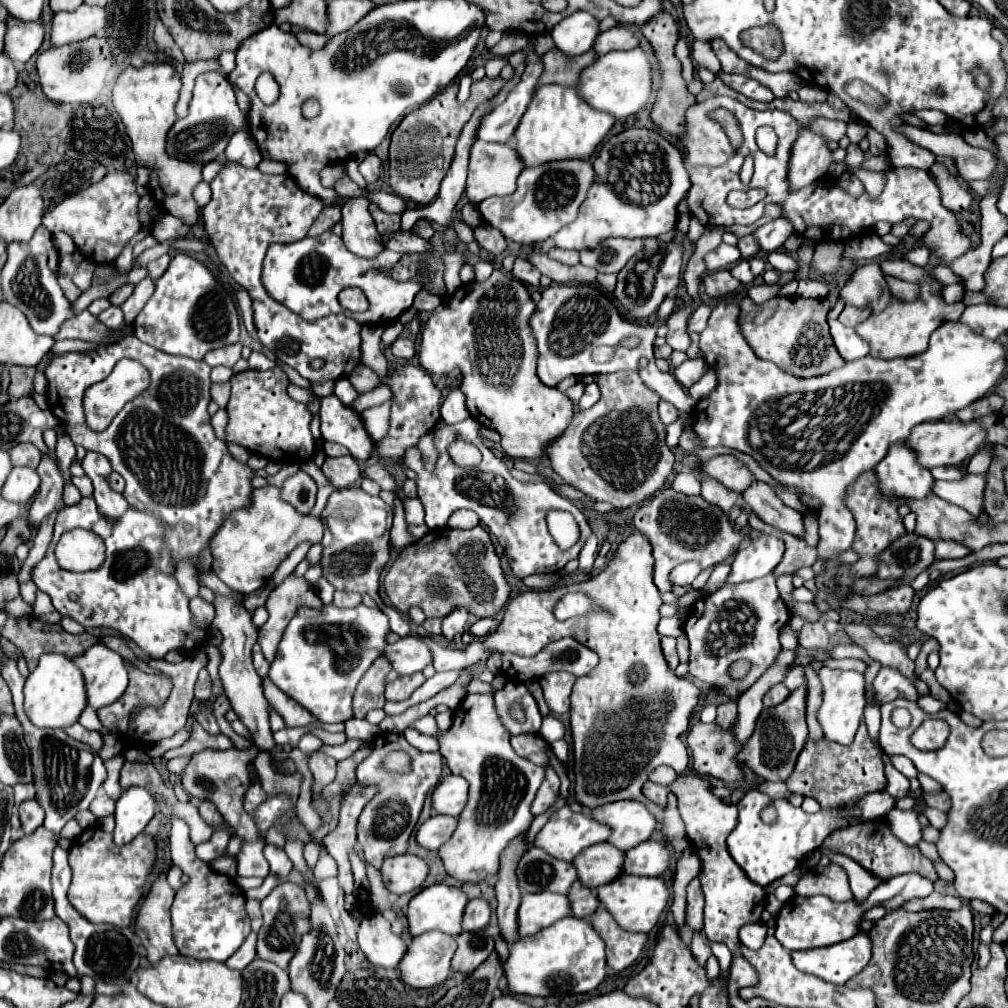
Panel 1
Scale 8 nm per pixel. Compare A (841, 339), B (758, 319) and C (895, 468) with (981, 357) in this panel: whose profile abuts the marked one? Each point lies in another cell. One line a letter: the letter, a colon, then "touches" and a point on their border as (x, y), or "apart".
A: touches (857, 358)
B: touches (773, 362)
C: touches (887, 452)

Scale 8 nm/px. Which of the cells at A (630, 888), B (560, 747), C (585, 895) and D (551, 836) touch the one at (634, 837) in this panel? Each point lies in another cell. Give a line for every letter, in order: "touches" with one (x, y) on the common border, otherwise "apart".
A: apart
B: apart
C: apart
D: touches (601, 822)

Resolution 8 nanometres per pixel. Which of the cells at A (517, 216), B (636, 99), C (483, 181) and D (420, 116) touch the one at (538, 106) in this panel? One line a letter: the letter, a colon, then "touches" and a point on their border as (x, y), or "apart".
A: touches (557, 160)
B: touches (593, 106)
C: touches (519, 154)
D: apart

